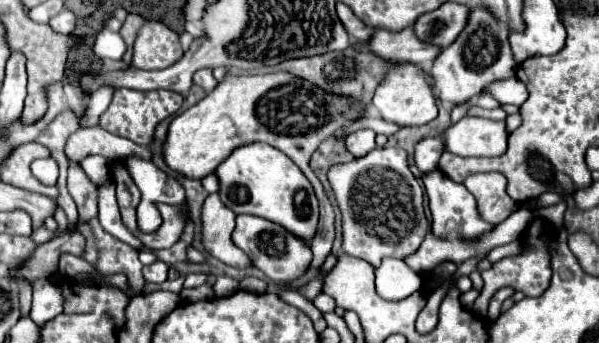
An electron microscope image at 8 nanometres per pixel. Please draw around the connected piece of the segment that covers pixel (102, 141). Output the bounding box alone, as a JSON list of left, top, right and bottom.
[65,127,151,161]

